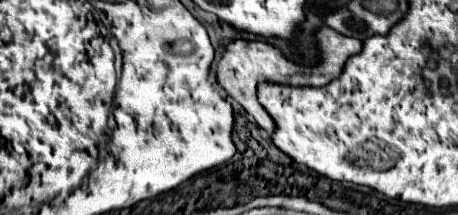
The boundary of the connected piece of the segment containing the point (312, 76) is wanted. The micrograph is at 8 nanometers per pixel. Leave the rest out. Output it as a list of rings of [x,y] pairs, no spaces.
[[[319,27],[315,31],[317,37],[317,49],[321,53],[319,61],[315,65],[301,65],[295,63],[291,59],[287,59],[279,47],[265,43],[265,41],[245,41],[245,39],[237,39],[233,43],[229,43],[221,55],[221,61],[217,65],[217,85],[229,95],[233,97],[247,115],[251,115],[255,119],[255,123],[265,129],[267,133],[275,131],[275,123],[273,119],[267,115],[267,111],[259,105],[257,97],[255,97],[255,87],[259,79],[267,79],[273,83],[289,83],[289,85],[313,85],[313,87],[323,87],[327,85],[333,77],[337,77],[343,71],[343,65],[347,61],[347,55],[355,55],[361,49],[361,41],[353,39],[353,37],[345,37],[339,35],[337,31],[329,29],[329,27]]]

